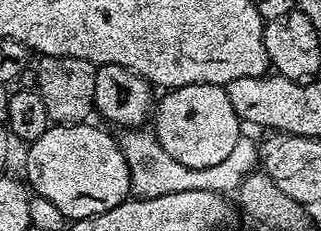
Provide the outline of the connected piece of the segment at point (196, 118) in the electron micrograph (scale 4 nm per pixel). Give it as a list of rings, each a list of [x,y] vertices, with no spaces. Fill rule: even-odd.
[[[207,82],[170,88],[157,99],[152,114],[157,137],[165,152],[190,169],[212,168],[220,164],[235,147],[239,135],[240,120],[228,104],[228,96],[221,86]],[[158,110],[158,111],[157,111]]]

